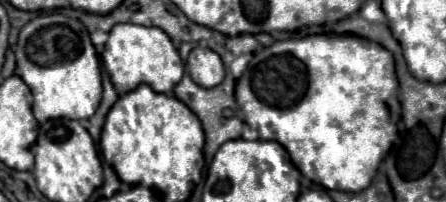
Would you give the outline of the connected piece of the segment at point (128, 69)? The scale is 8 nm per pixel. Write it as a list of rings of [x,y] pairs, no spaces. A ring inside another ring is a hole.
[[[117,24],[109,32],[109,40],[101,54],[103,68],[107,70],[117,92],[125,94],[139,84],[149,84],[155,92],[169,94],[183,76],[183,62],[179,52],[173,48],[169,36],[159,28],[147,28],[137,24]]]

